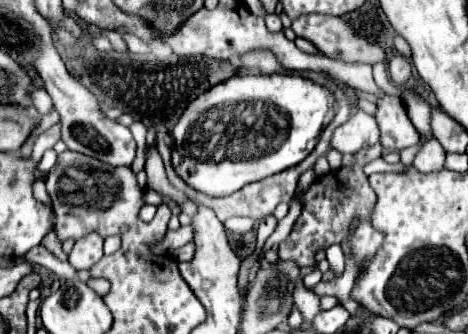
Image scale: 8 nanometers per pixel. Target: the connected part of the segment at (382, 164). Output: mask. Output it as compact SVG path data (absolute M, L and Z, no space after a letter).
M377 158L377 160L373 160L373 162L369 162L369 164L365 164L365 168L363 168L363 172L365 172L365 176L371 176L373 172L403 172L403 164L387 164L383 158Z

